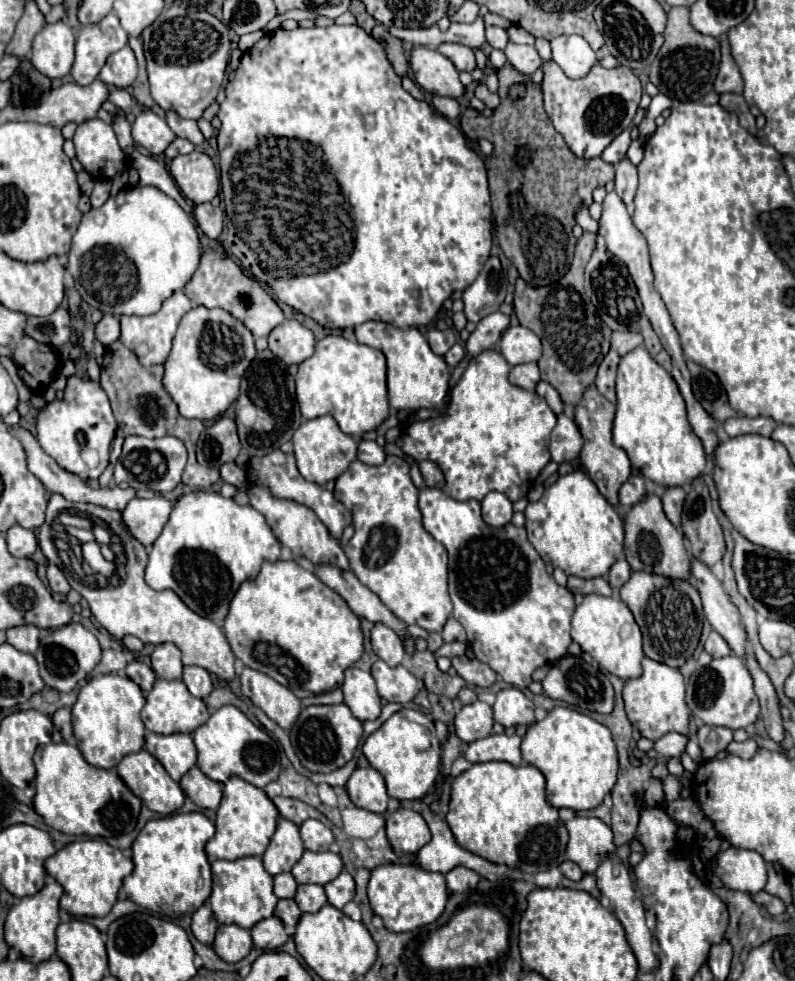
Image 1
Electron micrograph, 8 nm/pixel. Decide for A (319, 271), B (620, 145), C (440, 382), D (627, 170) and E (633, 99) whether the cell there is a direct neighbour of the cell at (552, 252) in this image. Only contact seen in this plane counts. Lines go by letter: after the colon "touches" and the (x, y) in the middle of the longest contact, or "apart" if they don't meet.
A: touches (489, 197)
B: touches (606, 161)
C: apart
D: touches (614, 172)
E: touches (561, 133)

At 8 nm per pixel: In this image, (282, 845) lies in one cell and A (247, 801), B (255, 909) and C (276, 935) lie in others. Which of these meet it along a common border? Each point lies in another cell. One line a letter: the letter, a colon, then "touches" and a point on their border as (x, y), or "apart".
A: touches (271, 837)
B: touches (266, 869)
C: apart

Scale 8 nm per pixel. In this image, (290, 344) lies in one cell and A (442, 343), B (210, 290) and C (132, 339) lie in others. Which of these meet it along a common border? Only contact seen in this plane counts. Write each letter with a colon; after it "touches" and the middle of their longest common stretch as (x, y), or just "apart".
A: apart
B: touches (275, 327)
C: apart

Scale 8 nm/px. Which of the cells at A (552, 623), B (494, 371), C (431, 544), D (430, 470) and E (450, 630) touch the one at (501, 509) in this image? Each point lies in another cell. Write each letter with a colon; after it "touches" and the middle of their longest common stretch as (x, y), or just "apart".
A: touches (486, 522)
B: touches (497, 491)
C: apart
D: apart
E: apart

